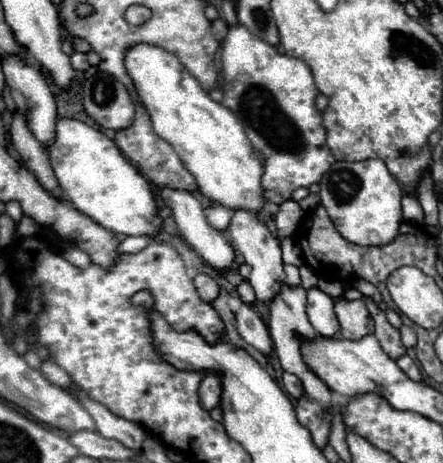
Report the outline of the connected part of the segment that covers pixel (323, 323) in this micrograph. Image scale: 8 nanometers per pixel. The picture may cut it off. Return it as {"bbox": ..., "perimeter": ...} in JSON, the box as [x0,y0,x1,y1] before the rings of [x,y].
{"bbox":[307,289,339,337],"perimeter":[[[321,289],[307,291],[307,315],[311,325],[321,337],[335,337],[339,333],[339,321],[333,309],[333,299]]]}

